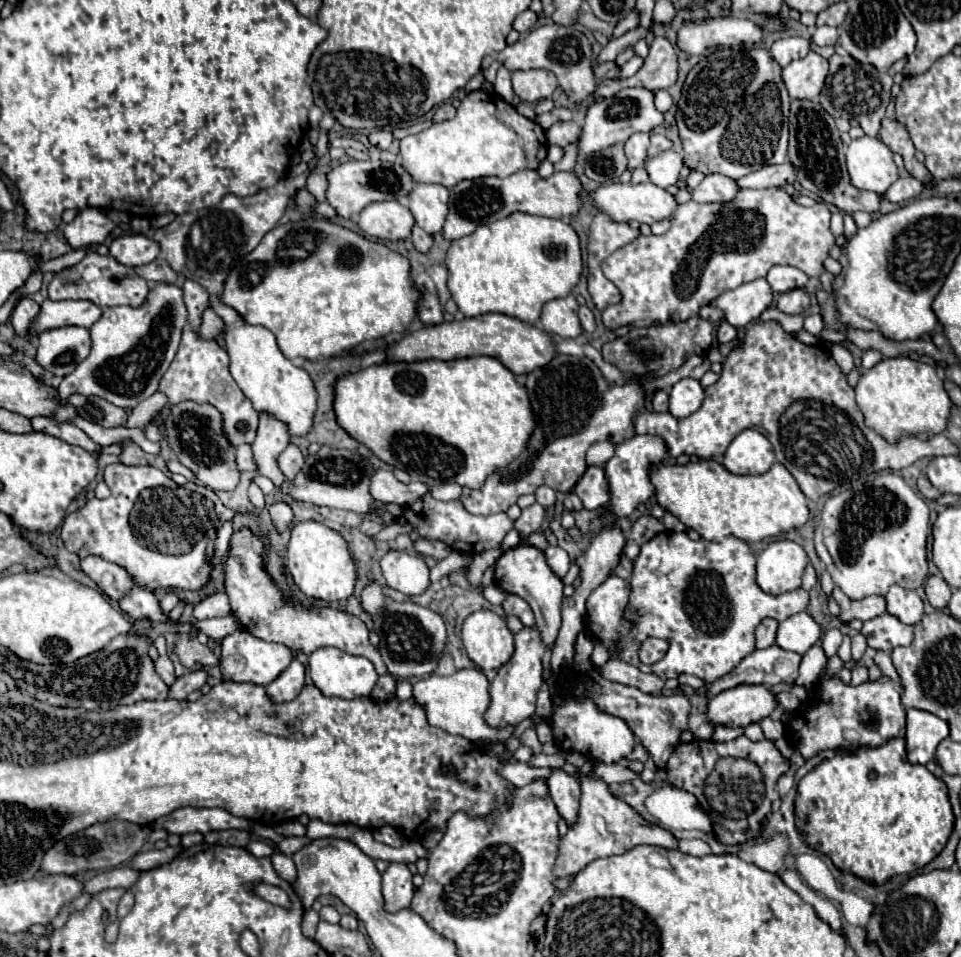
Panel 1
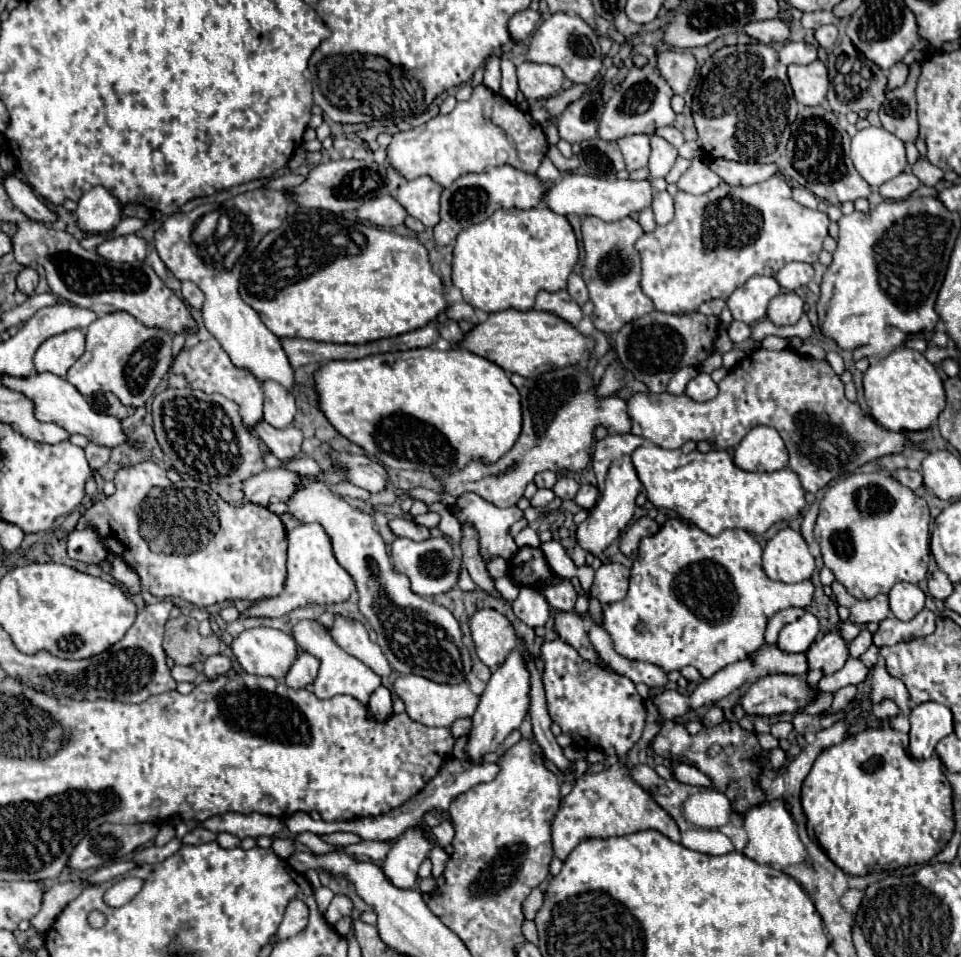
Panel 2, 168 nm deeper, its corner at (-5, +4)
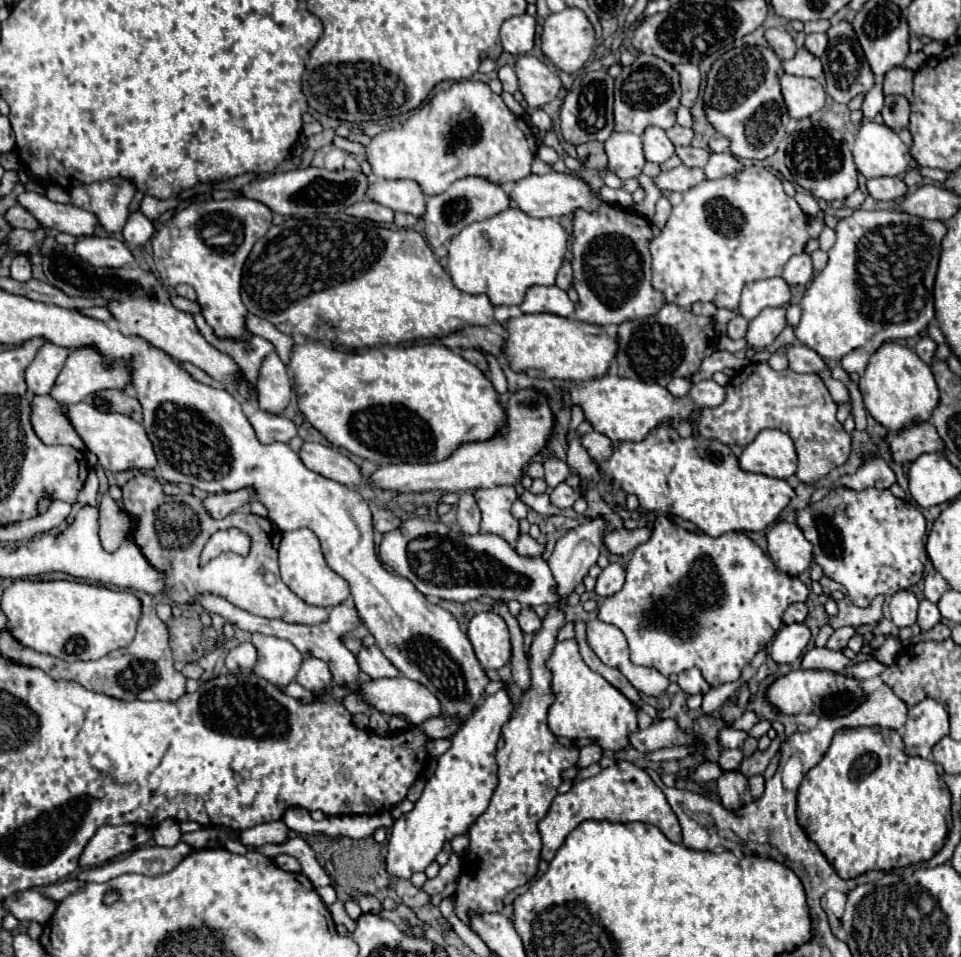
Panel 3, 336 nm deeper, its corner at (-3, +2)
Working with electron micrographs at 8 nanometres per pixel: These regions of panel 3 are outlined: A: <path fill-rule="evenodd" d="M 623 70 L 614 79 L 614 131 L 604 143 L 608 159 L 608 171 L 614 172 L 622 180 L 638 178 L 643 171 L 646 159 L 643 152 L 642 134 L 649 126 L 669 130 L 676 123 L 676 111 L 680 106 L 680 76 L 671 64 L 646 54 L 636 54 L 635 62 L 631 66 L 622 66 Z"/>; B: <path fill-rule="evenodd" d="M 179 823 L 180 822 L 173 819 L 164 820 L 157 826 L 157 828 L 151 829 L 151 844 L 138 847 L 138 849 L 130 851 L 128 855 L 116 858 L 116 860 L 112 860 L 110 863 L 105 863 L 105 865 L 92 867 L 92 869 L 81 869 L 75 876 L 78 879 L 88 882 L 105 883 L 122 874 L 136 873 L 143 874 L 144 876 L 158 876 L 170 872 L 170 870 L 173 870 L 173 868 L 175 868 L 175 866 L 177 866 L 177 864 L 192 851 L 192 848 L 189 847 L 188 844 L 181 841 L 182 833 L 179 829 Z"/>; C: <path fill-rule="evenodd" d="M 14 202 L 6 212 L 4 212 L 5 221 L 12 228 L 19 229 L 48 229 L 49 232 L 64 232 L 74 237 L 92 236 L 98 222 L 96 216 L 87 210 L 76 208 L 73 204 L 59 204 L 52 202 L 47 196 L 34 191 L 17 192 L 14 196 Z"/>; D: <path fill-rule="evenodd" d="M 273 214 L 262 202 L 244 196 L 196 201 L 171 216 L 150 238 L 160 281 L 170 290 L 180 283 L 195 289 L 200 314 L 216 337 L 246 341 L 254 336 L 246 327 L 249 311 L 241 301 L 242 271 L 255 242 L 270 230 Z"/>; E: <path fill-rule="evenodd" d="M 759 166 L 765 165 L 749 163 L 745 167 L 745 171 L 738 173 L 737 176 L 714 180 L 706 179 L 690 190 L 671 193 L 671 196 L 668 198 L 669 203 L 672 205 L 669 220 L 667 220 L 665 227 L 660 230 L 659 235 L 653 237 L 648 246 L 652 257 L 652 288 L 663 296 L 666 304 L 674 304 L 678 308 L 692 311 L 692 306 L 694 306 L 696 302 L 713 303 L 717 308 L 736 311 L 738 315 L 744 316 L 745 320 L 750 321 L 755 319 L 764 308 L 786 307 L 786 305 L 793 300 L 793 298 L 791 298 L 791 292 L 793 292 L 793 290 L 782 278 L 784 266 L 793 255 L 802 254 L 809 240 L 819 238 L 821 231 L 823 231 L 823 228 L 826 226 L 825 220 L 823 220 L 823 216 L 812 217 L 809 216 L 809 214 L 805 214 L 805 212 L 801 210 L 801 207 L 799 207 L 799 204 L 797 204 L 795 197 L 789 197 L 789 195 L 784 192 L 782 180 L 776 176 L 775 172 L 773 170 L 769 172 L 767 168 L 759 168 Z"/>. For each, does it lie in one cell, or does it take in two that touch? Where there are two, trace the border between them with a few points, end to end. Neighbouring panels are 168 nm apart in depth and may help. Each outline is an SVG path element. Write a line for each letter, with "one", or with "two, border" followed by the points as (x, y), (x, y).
A: two, border (614, 131), (630, 131), (641, 137)
B: two, border (180, 841), (171, 846), (151, 843)
C: two, border (15, 203), (18, 202), (43, 227)
D: one
E: two, border (781, 277), (766, 277), (748, 282), (742, 288), (737, 311)

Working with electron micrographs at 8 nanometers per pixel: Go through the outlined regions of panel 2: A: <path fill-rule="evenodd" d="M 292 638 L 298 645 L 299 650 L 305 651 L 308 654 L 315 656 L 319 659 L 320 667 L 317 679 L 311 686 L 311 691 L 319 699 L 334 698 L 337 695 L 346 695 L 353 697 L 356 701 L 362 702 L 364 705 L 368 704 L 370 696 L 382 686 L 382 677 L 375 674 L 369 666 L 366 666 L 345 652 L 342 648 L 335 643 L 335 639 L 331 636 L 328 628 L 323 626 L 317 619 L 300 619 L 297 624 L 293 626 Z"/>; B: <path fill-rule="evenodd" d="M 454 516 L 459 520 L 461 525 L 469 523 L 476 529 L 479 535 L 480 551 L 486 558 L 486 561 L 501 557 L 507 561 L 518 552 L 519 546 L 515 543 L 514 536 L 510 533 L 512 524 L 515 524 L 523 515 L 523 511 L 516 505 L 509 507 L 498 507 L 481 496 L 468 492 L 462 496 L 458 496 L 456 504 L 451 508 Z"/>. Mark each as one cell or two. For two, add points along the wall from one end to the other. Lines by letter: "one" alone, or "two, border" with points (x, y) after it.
A: one
B: one

